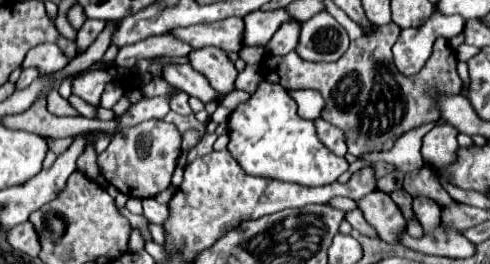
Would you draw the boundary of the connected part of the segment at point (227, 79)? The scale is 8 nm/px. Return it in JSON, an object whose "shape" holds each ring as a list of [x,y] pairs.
{"shape":[[[207,46],[207,48],[191,50],[187,58],[189,58],[189,64],[197,72],[207,76],[209,84],[217,92],[229,94],[233,90],[237,70],[235,70],[233,62],[227,58],[227,52],[223,52],[221,48],[215,48],[215,46]]]}

